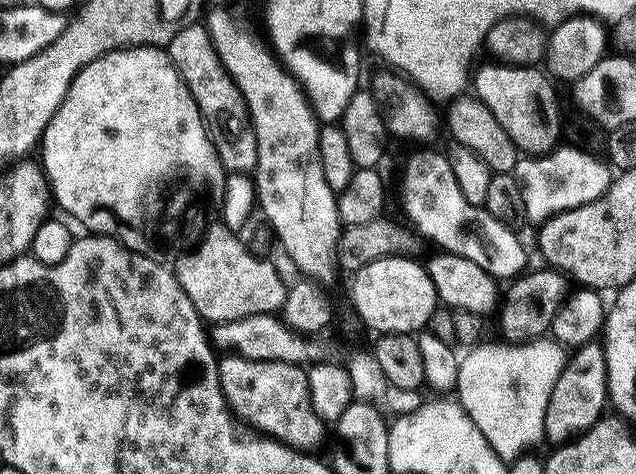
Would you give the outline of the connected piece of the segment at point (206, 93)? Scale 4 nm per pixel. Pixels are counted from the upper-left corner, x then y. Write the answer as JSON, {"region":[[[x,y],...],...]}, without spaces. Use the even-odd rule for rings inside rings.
{"region":[[[191,22],[176,30],[168,45],[168,55],[180,78],[188,86],[211,137],[217,138],[213,145],[218,151],[222,167],[230,174],[253,173],[258,167],[258,147],[254,123],[250,120],[250,110],[240,86],[230,77],[220,58],[205,23]],[[218,136],[222,140],[218,140]]]}

